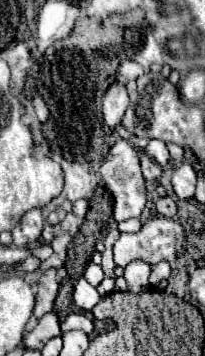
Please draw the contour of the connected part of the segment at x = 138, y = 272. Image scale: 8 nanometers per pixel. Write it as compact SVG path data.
M133 261L133 263L129 263L125 267L125 275L123 277L127 279L127 285L129 285L129 291L131 293L139 293L139 291L149 289L147 277L149 277L149 271L151 269L153 267L147 265L147 263L143 263L143 261Z

